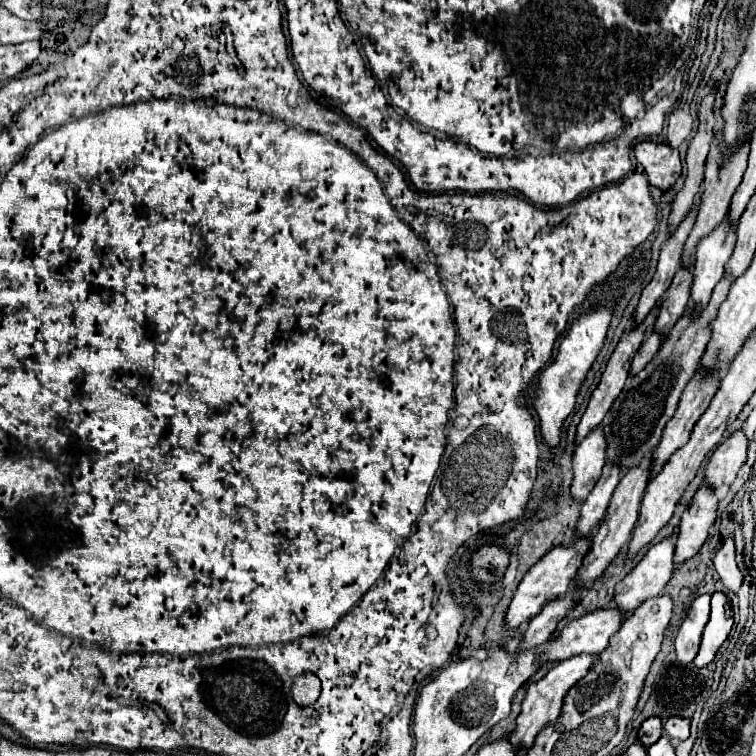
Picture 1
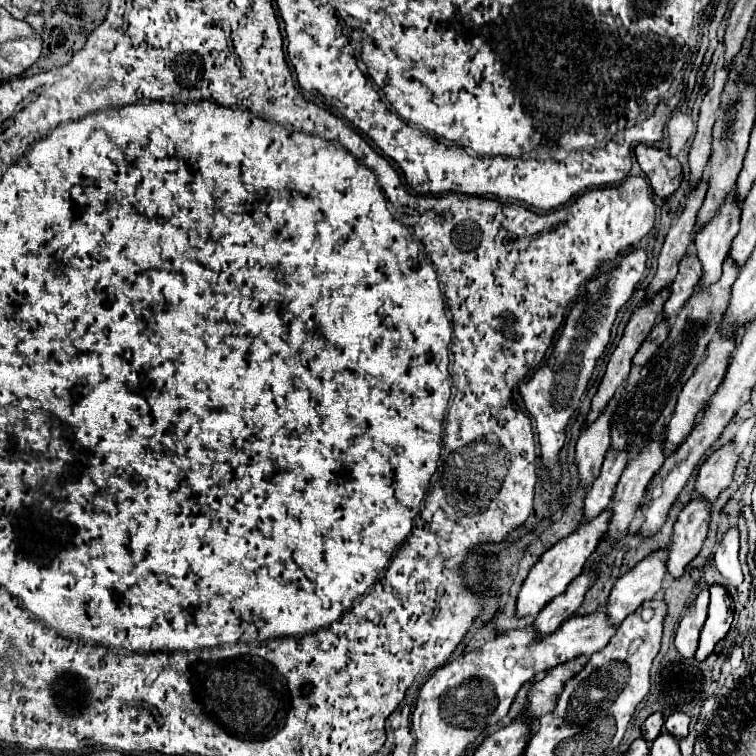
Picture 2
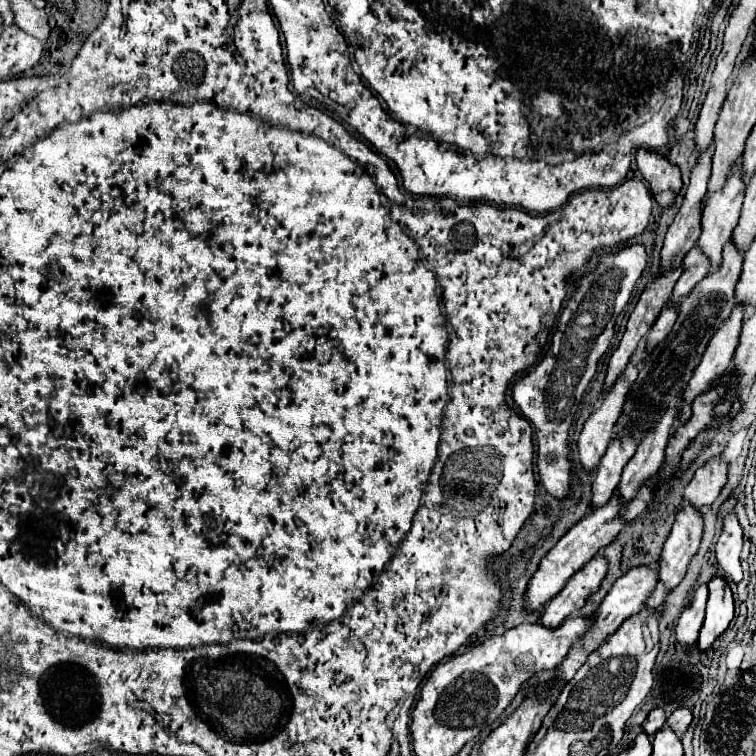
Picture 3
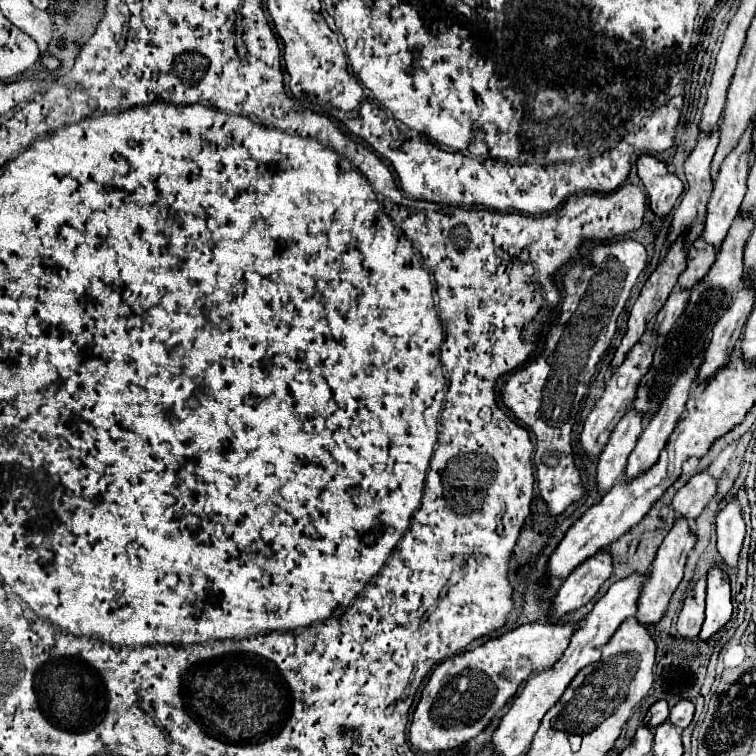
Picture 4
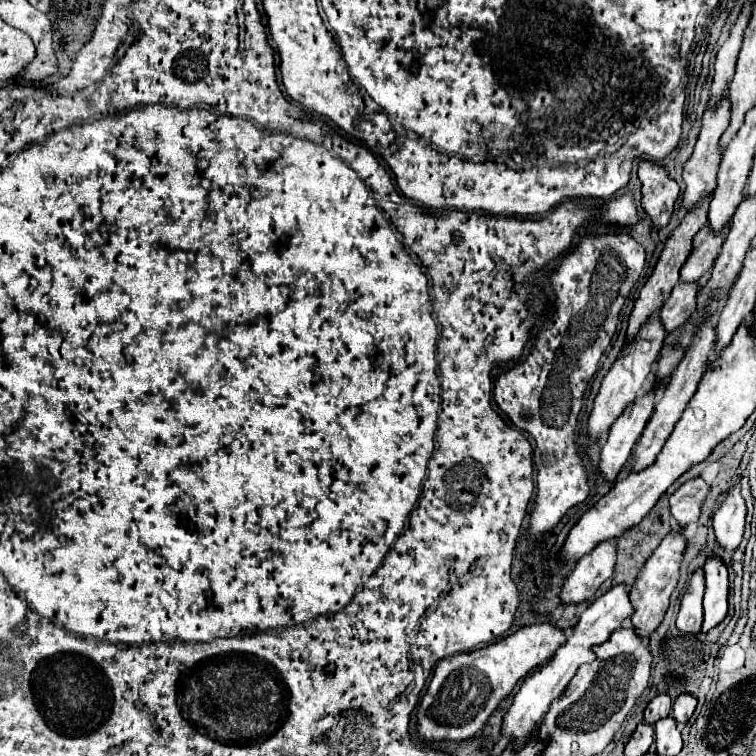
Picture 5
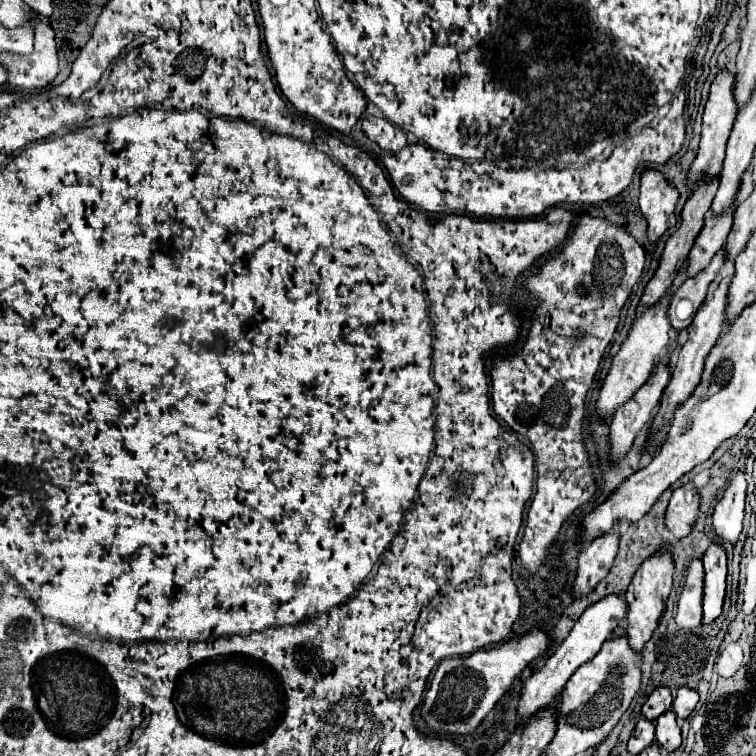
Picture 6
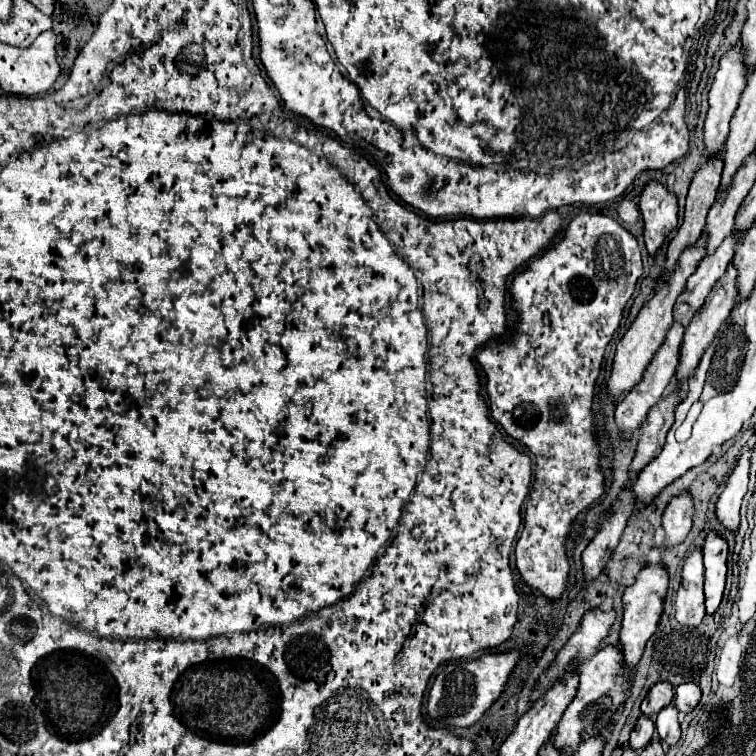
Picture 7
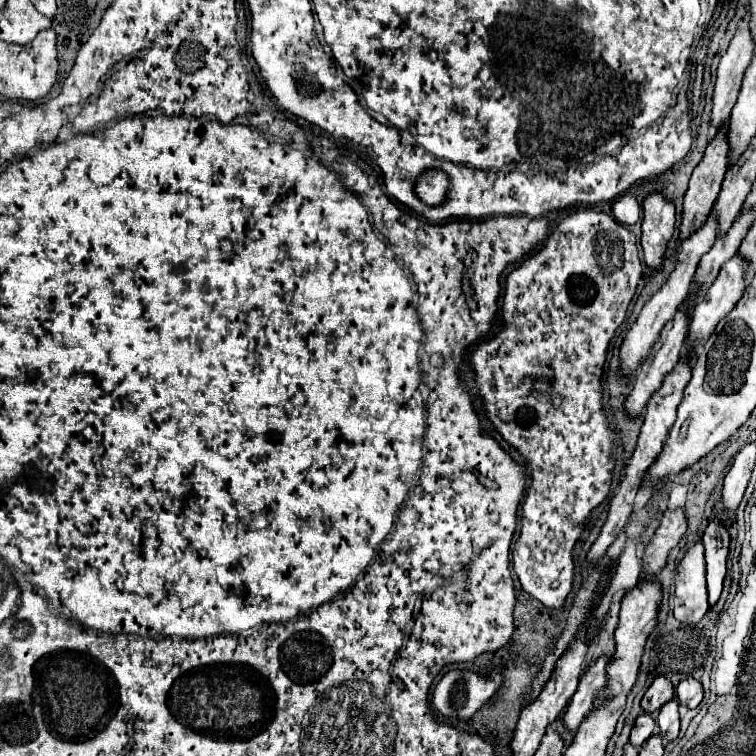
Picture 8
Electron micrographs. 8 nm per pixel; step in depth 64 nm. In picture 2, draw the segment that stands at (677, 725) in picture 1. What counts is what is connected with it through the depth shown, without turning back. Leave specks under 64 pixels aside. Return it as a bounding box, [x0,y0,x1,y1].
[664,712,690,738]

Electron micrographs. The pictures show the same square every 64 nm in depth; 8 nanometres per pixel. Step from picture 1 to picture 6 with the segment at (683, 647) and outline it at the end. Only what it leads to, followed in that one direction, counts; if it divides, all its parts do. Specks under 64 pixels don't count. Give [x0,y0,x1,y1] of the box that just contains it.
[676,560,704,630]

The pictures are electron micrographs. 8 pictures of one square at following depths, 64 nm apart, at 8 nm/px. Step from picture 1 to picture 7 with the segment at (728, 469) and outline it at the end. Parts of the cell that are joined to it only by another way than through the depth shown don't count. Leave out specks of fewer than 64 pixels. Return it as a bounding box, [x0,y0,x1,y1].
[662,492,694,546]

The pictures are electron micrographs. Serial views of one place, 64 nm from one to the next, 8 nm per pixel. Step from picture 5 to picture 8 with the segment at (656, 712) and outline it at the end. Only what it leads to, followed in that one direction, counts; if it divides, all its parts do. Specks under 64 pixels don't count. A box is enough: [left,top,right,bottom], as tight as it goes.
[642,676,674,714]

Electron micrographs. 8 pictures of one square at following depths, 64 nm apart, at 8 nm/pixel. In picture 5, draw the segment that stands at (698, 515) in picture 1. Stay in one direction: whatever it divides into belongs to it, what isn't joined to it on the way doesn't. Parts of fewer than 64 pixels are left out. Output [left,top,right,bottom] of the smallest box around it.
[630,530,688,638]

